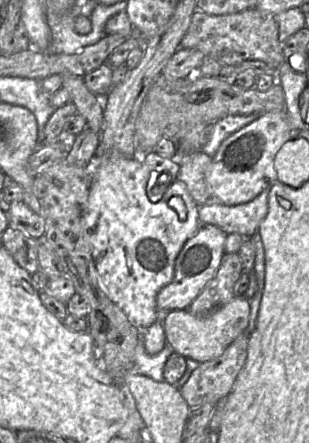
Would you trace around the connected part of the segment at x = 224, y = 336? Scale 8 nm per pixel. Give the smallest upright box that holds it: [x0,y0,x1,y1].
[162,296,250,363]

